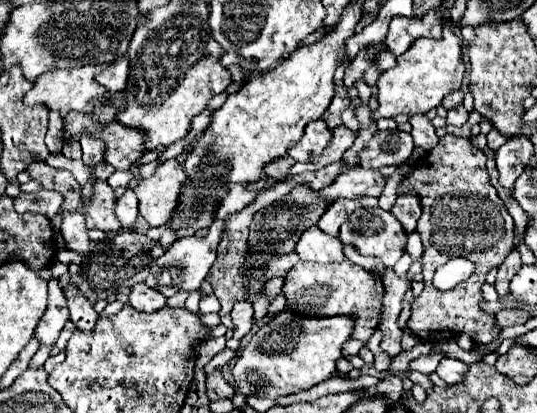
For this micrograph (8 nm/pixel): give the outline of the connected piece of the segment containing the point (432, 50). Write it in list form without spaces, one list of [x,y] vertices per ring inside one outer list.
[[[444,26],[442,40],[430,40],[430,38],[418,38],[412,42],[410,50],[398,56],[398,64],[390,70],[380,72],[376,80],[376,100],[378,108],[372,112],[372,120],[380,118],[394,118],[398,114],[414,116],[414,114],[426,114],[432,108],[438,108],[442,98],[454,90],[460,90],[462,78],[464,78],[464,62],[460,58],[460,38],[450,30],[450,26]]]

